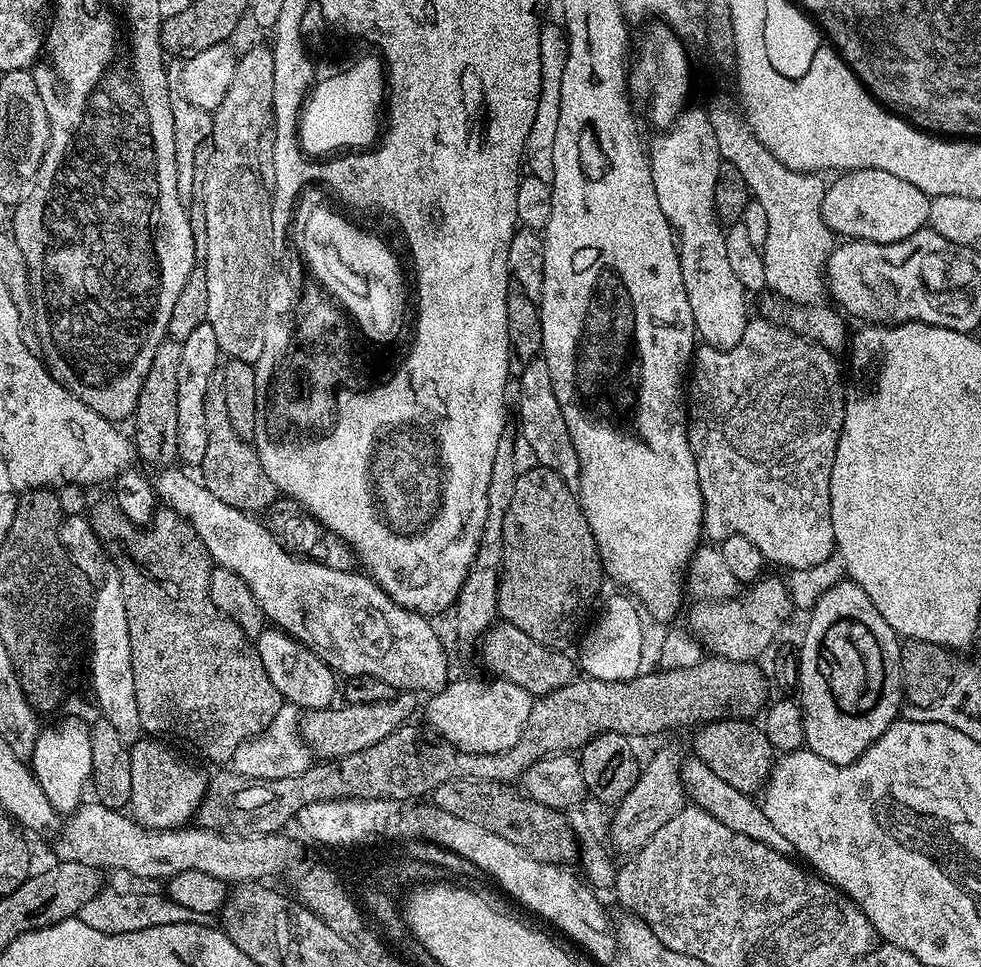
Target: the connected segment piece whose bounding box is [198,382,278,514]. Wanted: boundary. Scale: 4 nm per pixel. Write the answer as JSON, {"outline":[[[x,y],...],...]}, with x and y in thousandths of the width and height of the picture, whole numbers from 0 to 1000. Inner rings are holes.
{"outline":[[[222,395],[213,396],[208,420],[210,474],[206,474],[202,482],[202,492],[210,503],[210,507],[214,507],[218,515],[230,519],[230,523],[239,523],[254,532],[265,532],[268,525],[276,526],[283,517],[279,498],[275,498],[273,488],[268,485],[260,462],[254,456],[248,455],[239,445],[239,441],[234,441],[234,428],[230,428],[230,407]]]}

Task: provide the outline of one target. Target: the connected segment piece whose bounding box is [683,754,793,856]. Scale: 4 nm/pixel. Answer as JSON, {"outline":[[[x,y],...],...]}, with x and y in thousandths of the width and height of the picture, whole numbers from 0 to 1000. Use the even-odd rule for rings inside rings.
{"outline":[[[703,780],[698,783],[701,787],[699,802],[705,807],[698,807],[696,815],[704,832],[720,838],[725,844],[744,856],[747,863],[762,866],[778,874],[785,875],[795,884],[806,884],[808,877],[805,871],[789,855],[789,850],[781,845],[778,835],[764,820],[748,816],[742,809],[737,809],[710,781]]]}

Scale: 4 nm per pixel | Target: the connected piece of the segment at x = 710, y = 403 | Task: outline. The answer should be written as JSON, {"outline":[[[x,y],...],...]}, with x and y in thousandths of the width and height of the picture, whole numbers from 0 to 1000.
{"outline":[[[764,330],[760,341],[756,345],[756,354],[752,354],[752,358],[747,360],[729,360],[723,356],[715,355],[707,365],[707,371],[703,377],[703,392],[699,397],[699,425],[701,428],[701,452],[703,453],[703,463],[707,465],[709,481],[712,482],[712,496],[714,506],[716,507],[716,517],[718,519],[718,548],[717,553],[722,554],[723,559],[733,560],[744,556],[745,554],[755,554],[756,556],[765,556],[765,560],[769,560],[769,565],[773,565],[773,569],[777,569],[780,580],[784,584],[800,583],[800,588],[810,589],[812,587],[825,587],[826,585],[834,585],[834,581],[842,581],[842,577],[846,577],[852,571],[852,557],[850,556],[850,540],[846,536],[846,490],[850,486],[850,469],[854,465],[854,453],[860,444],[860,412],[862,408],[861,398],[856,398],[856,381],[852,377],[853,369],[845,364],[836,356],[823,352],[813,344],[806,341],[802,337],[795,335],[786,335],[783,331]]]}

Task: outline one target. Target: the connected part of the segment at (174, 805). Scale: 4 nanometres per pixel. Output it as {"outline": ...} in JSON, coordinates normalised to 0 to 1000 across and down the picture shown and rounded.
{"outline":[[[144,763],[138,766],[133,778],[133,825],[129,835],[136,848],[141,849],[147,856],[172,856],[175,852],[182,852],[188,845],[199,836],[200,828],[204,826],[208,810],[196,794],[189,793],[183,786],[178,784],[178,777],[161,763]]]}

